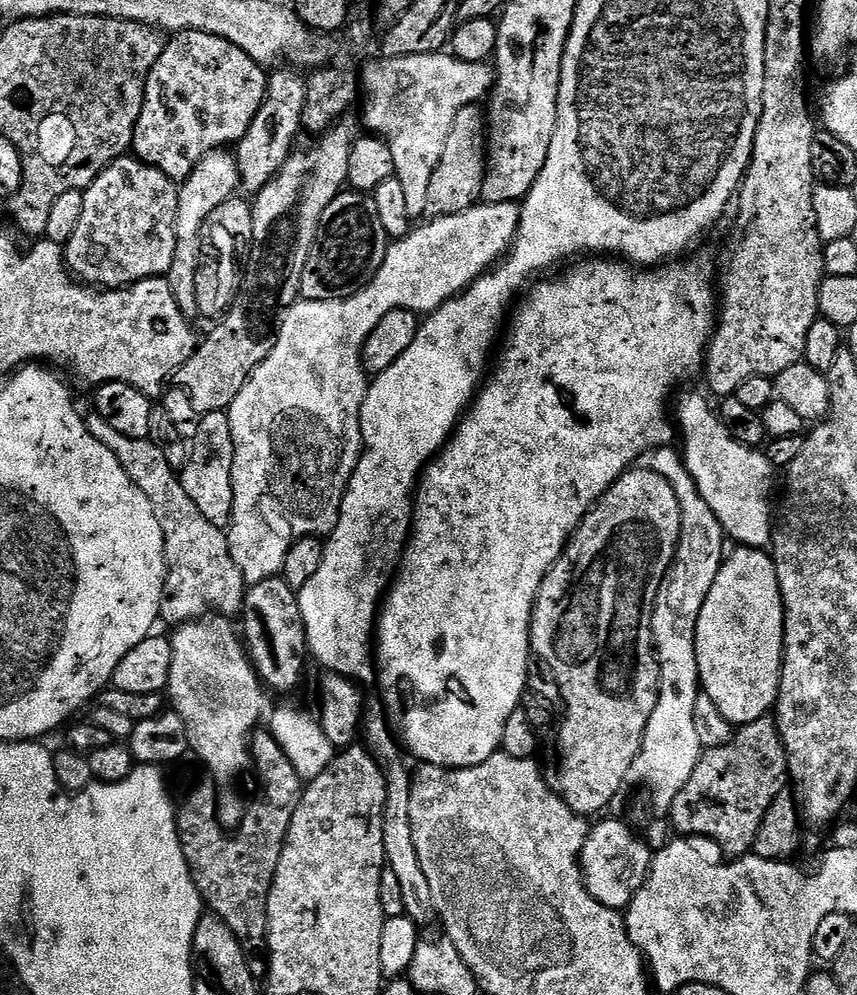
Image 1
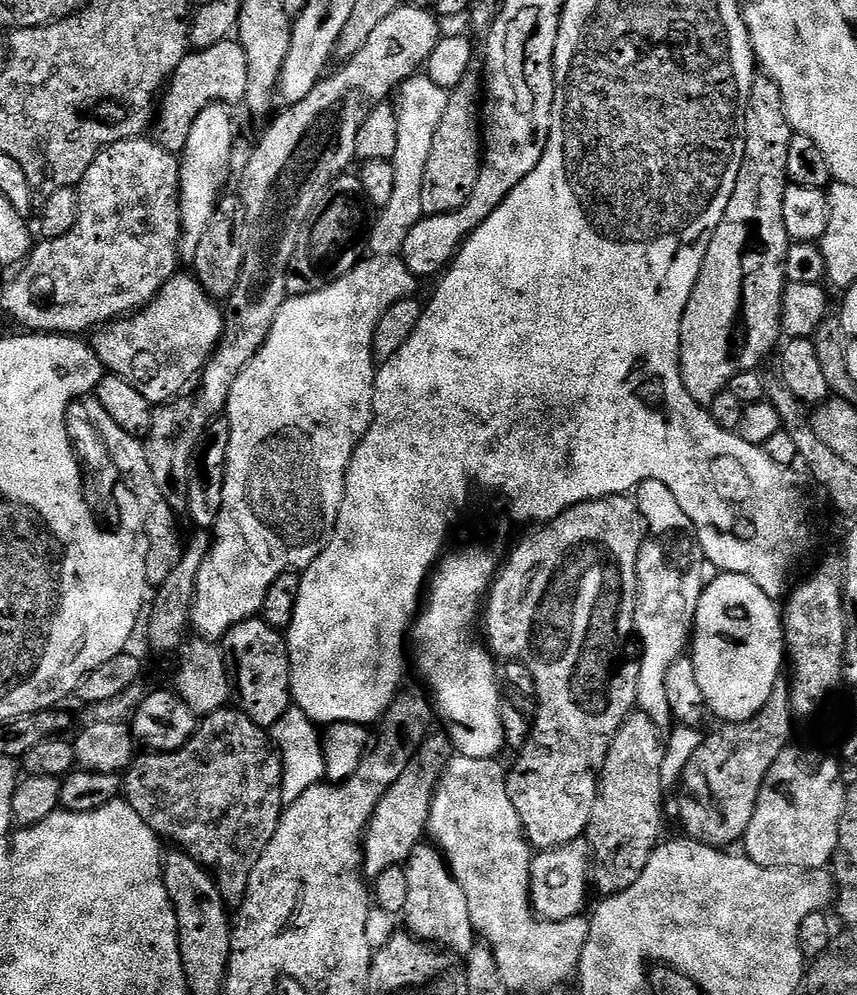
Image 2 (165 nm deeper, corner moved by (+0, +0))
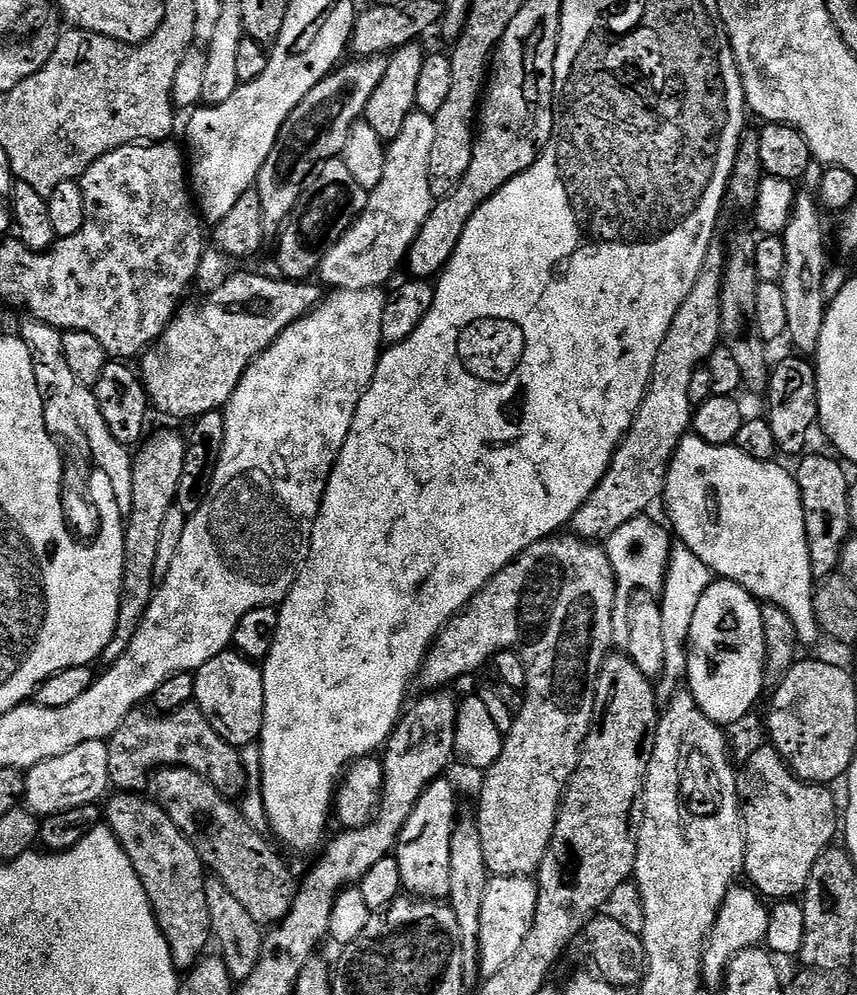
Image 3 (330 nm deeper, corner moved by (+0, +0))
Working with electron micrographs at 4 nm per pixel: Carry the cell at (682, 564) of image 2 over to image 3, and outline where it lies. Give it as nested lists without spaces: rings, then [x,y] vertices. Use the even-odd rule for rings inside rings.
[[[645,514],[634,518],[626,522],[626,526],[618,526],[618,530],[614,530],[614,534],[607,537],[606,551],[616,572],[616,590],[621,597],[660,594],[664,590],[674,547],[674,536],[665,525],[664,529],[658,521],[651,520],[650,517],[651,515]]]

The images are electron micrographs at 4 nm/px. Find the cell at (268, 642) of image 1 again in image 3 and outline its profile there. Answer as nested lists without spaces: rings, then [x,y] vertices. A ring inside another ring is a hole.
[[[229,650],[210,658],[210,662],[196,669],[194,675],[194,703],[202,710],[206,722],[210,722],[221,738],[238,750],[257,743],[266,710],[263,667],[235,650]]]

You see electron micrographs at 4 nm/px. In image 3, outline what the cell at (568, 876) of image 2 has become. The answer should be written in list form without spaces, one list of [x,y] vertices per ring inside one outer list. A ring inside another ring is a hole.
[[[492,876],[489,879],[480,915],[480,971],[485,977],[498,974],[498,970],[518,954],[532,928],[539,898],[540,889],[535,879],[527,876]]]

